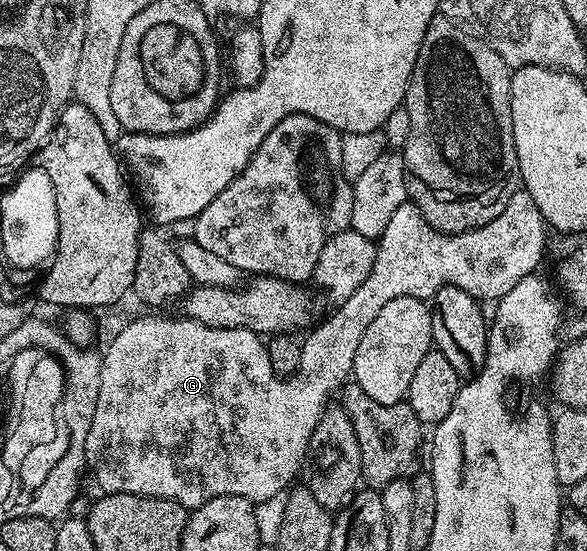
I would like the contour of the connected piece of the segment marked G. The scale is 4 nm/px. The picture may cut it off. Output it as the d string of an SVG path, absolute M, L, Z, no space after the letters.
M518 190L514 194L511 202L507 202L503 214L499 214L499 218L495 218L478 228L473 228L470 232L456 234L435 230L429 225L427 218L423 218L423 214L413 203L406 202L403 206L399 206L399 210L395 210L395 214L391 214L390 220L387 221L387 230L383 230L383 234L376 241L377 257L375 258L375 266L371 266L371 274L367 274L367 282L363 282L363 286L359 286L359 290L355 294L351 294L351 298L347 298L336 307L338 308L337 313L326 324L319 325L320 323L318 323L308 333L310 336L301 344L301 361L297 371L288 378L282 378L274 372L266 341L258 333L246 328L212 328L211 326L203 326L197 320L188 318L168 320L165 316L145 316L142 320L133 320L130 324L123 325L118 330L117 337L110 342L109 349L104 349L101 357L102 377L99 385L99 398L95 405L95 416L91 420L91 430L88 431L86 442L88 471L90 473L93 471L93 476L97 479L102 493L122 492L123 494L139 494L140 496L158 496L164 500L179 502L190 510L203 506L203 502L207 502L213 496L242 496L251 502L260 502L286 491L294 483L294 481L292 482L293 475L300 470L301 463L304 460L306 463L309 439L319 422L319 418L325 413L326 407L330 403L329 395L333 391L334 395L352 377L355 350L359 348L359 342L363 338L367 326L371 326L371 322L375 322L379 310L383 310L383 306L387 306L387 302L395 302L395 298L403 298L404 296L418 296L421 300L428 301L439 289L448 284L467 290L467 294L471 294L479 302L499 301L503 298L503 294L507 294L507 290L515 290L515 285L518 282L523 282L523 278L534 275L540 269L537 267L540 266L541 259L545 256L545 232L547 233L547 225L543 214L539 214L539 206L535 206L535 198L531 198L531 194L524 190Z

